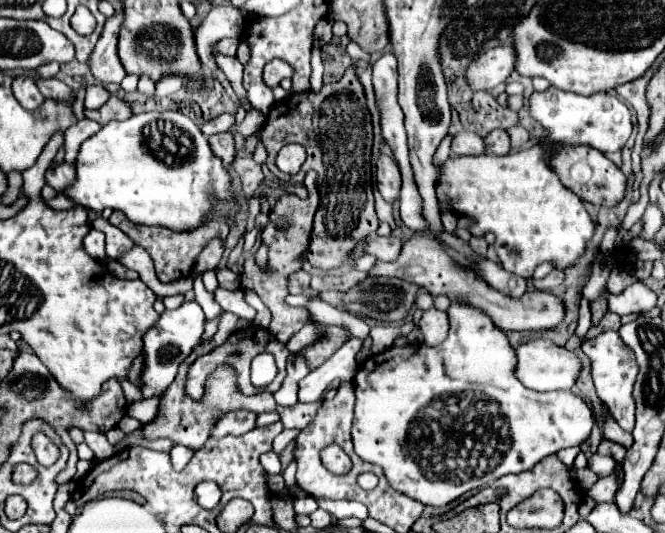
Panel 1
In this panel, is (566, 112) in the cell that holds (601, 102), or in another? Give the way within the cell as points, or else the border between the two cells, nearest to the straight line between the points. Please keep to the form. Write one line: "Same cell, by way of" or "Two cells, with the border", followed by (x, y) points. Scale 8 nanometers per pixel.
Same cell, by way of (584, 112)

